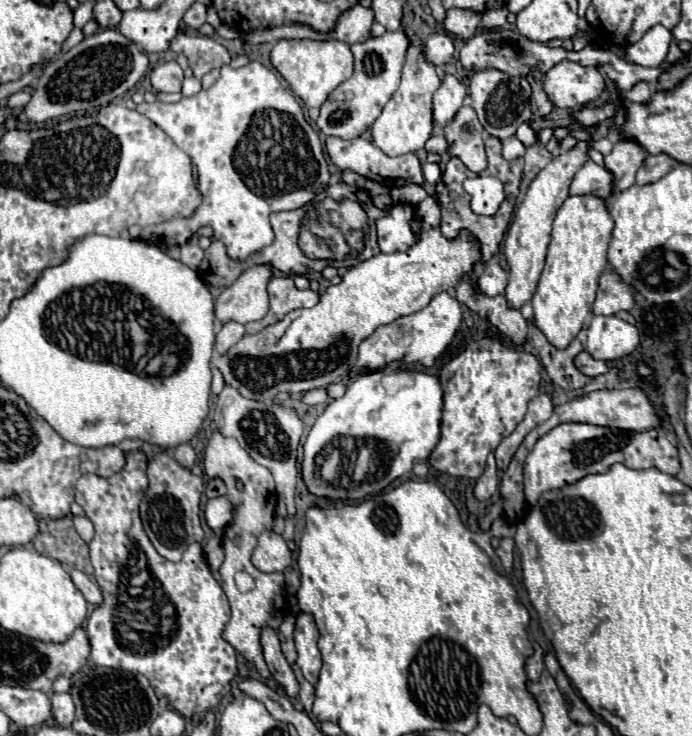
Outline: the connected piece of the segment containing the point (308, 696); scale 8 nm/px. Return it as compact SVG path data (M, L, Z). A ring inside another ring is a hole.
M294 664L294 674L296 674L298 682L300 682L300 702L302 702L304 710L310 714L312 712L312 702L314 702L314 686L304 680L304 676L302 676L302 672L300 672L300 668L296 664Z

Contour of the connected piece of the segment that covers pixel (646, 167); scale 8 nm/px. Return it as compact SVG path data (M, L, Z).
M648 156L636 174L636 184L640 184L640 186L652 184L652 182L660 180L674 166L676 164L672 164L672 160L668 160L668 156Z

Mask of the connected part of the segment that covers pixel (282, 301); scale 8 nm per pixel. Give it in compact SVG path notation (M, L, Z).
M274 276L268 282L268 296L270 296L270 312L264 320L248 322L246 334L256 334L268 324L282 320L290 310L296 308L312 308L318 304L318 292L312 290L298 290L290 276Z

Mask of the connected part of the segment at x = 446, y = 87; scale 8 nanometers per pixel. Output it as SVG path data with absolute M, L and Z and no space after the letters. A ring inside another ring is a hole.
M444 74L440 88L434 92L434 120L438 124L448 124L452 116L462 108L466 96L466 86L452 74Z

